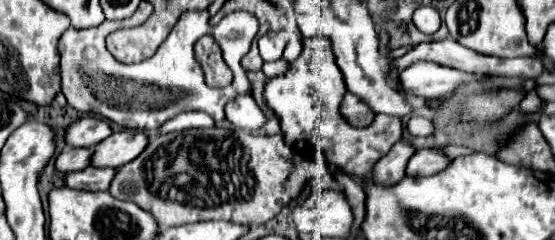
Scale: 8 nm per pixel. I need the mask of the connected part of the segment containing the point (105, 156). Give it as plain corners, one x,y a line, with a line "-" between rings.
118,131
96,145
96,157
92,157
94,167
122,167
134,161
148,145
148,137
142,131

